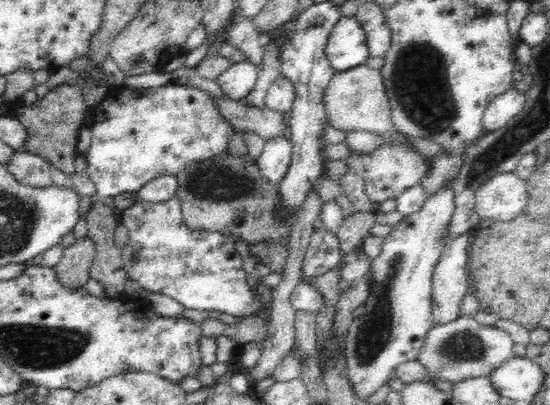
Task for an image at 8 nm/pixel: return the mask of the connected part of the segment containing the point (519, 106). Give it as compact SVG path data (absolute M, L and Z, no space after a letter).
M507 89L503 94L488 103L483 114L482 123L486 133L505 126L508 120L519 114L524 108L526 93L518 89Z

